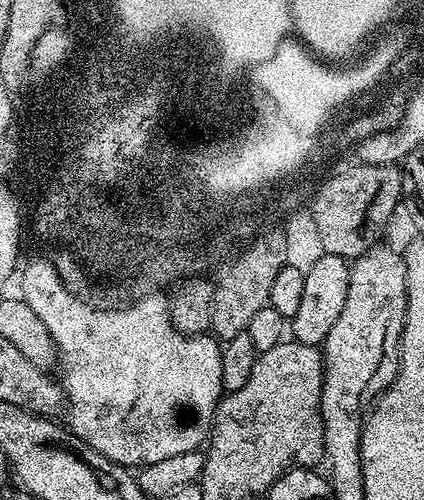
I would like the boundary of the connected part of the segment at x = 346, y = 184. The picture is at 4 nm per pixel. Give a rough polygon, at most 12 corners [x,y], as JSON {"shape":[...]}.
{"shape":[[362,165],[317,197],[331,255],[365,256],[403,197],[397,165]]}

